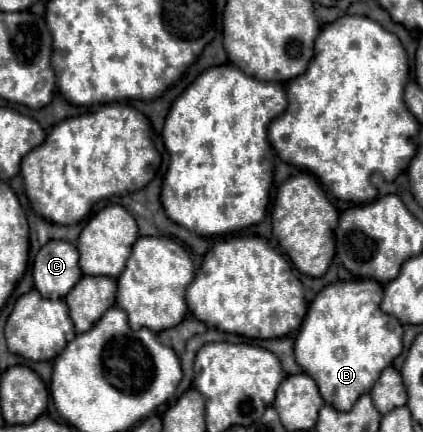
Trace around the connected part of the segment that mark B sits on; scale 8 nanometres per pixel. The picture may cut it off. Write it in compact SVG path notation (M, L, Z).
M352 279L330 283L314 297L298 329L294 341L296 363L304 369L306 375L310 375L316 381L324 401L328 405L336 405L336 409L352 409L356 397L360 397L360 393L368 393L378 381L382 369L388 367L402 351L402 325L396 317L380 309L382 291L382 283L378 283L376 279Z

